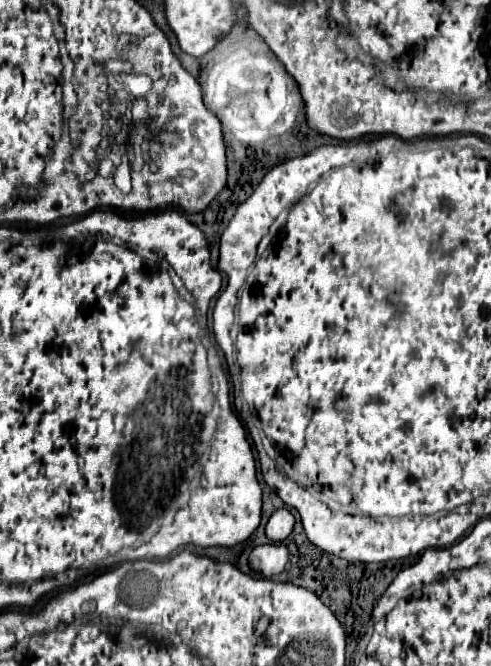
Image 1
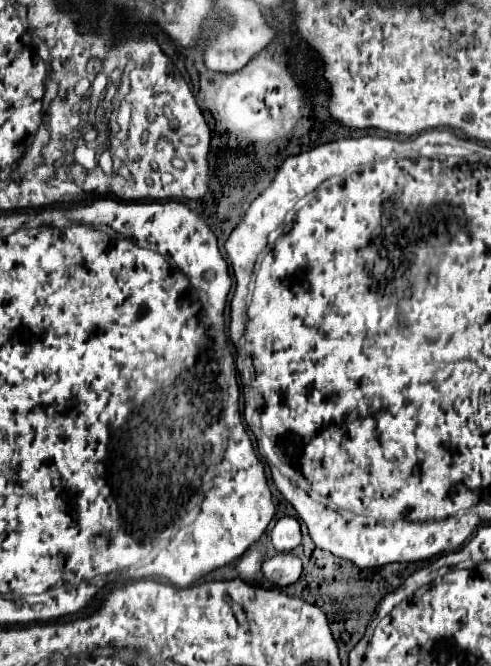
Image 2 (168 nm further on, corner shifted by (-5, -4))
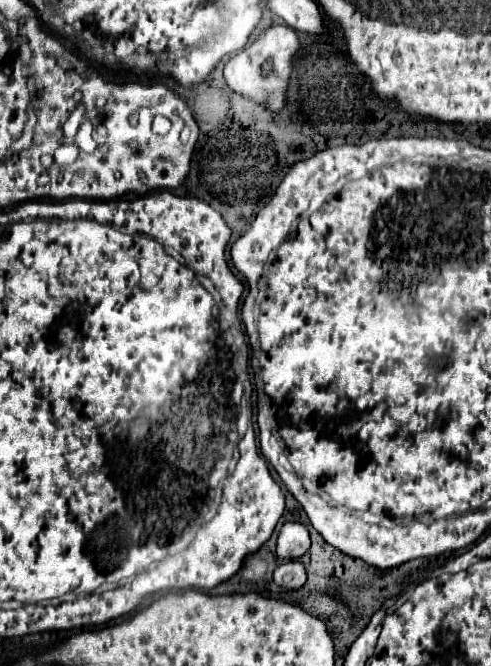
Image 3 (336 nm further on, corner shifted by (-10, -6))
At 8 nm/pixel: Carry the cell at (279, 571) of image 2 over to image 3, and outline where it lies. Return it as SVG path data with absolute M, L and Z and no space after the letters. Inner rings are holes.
M288 561L276 567L274 583L286 589L300 589L306 583L306 569L300 561Z

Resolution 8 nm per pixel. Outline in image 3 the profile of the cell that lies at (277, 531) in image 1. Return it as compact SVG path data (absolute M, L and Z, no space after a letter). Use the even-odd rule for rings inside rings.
M288 521L278 533L278 557L280 559L298 559L310 549L310 535L306 525L298 521Z

